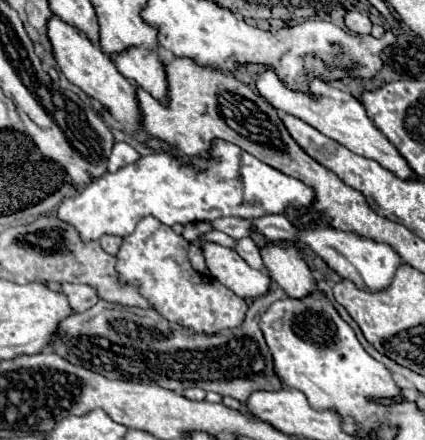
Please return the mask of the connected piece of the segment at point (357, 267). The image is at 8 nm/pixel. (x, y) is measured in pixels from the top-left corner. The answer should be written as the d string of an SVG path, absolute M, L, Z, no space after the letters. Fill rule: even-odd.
M271 214L271 216L263 216L257 220L245 220L245 218L227 218L227 220L215 220L211 222L215 230L229 234L235 240L241 240L245 236L251 234L261 234L269 240L289 240L289 242L297 242L297 244L307 244L311 246L311 250L321 256L339 276L351 280L357 288L367 288L369 292L375 292L379 288L387 288L387 284L391 284L395 270L401 264L399 254L389 246L389 244L381 244L381 242L373 242L369 238L361 238L355 236L353 232L343 232L343 230L335 230L331 226L295 226L293 222L289 222L283 214Z

